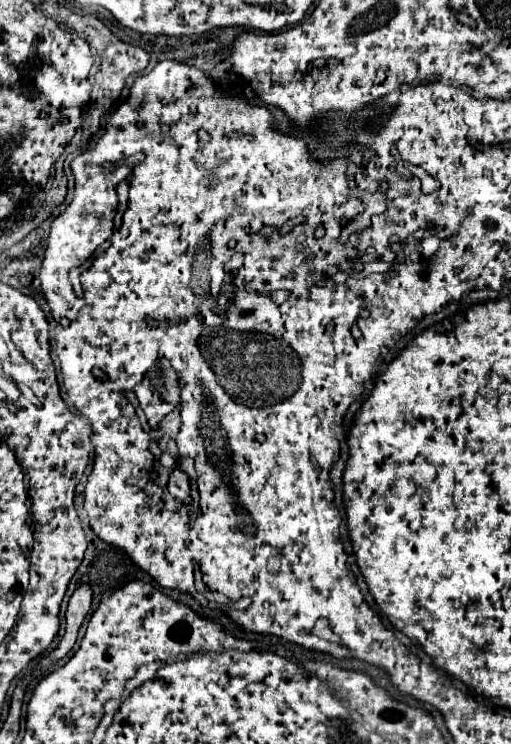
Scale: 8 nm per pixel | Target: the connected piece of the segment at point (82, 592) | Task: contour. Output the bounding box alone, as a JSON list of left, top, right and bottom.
[47,584,93,662]

